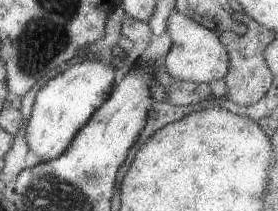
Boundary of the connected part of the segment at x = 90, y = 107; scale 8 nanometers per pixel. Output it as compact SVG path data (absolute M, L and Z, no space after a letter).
M83 60L72 63L56 75L37 94L32 116L27 121L26 137L30 149L46 162L63 155L77 134L89 123L91 116L109 99L115 81L115 67L105 60Z

